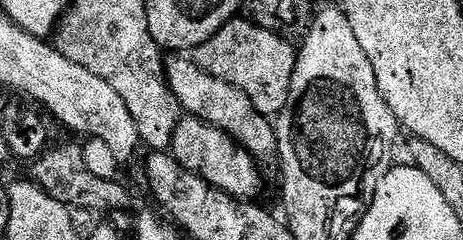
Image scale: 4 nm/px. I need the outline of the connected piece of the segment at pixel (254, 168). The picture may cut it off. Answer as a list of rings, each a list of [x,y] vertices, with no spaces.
[[[183,116],[174,132],[172,156],[188,171],[200,175],[210,185],[239,199],[258,199],[262,193],[262,173],[259,162],[245,147],[231,139],[214,125],[198,117]]]

